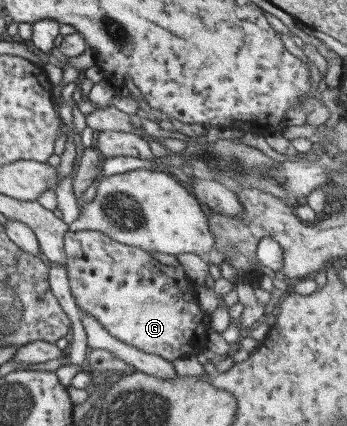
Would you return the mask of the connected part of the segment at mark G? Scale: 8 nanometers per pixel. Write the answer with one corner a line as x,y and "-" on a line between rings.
90,229
76,232
67,230
63,236
63,252
68,286
76,307
82,314
96,318
96,322
116,340
142,352
157,354
167,361
196,353
198,347
194,346
194,341
198,334
206,333
207,316
199,308
196,287
184,276
180,265
164,266
147,252
118,244
104,233

